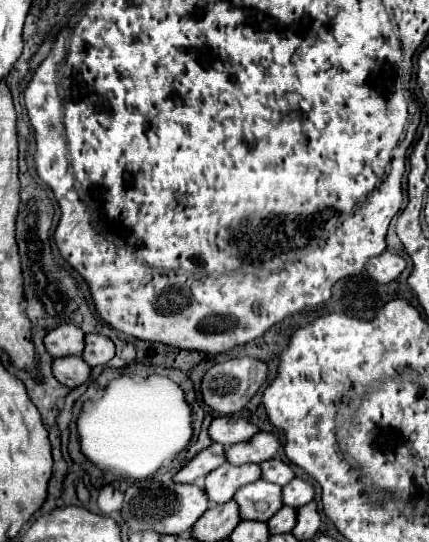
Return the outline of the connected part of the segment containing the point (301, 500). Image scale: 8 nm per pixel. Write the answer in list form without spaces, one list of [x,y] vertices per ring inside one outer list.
[[[293,479],[289,485],[283,487],[283,493],[281,493],[283,505],[289,505],[289,507],[295,507],[295,509],[307,505],[309,501],[313,501],[313,497],[315,497],[313,485],[309,485],[303,479]]]

